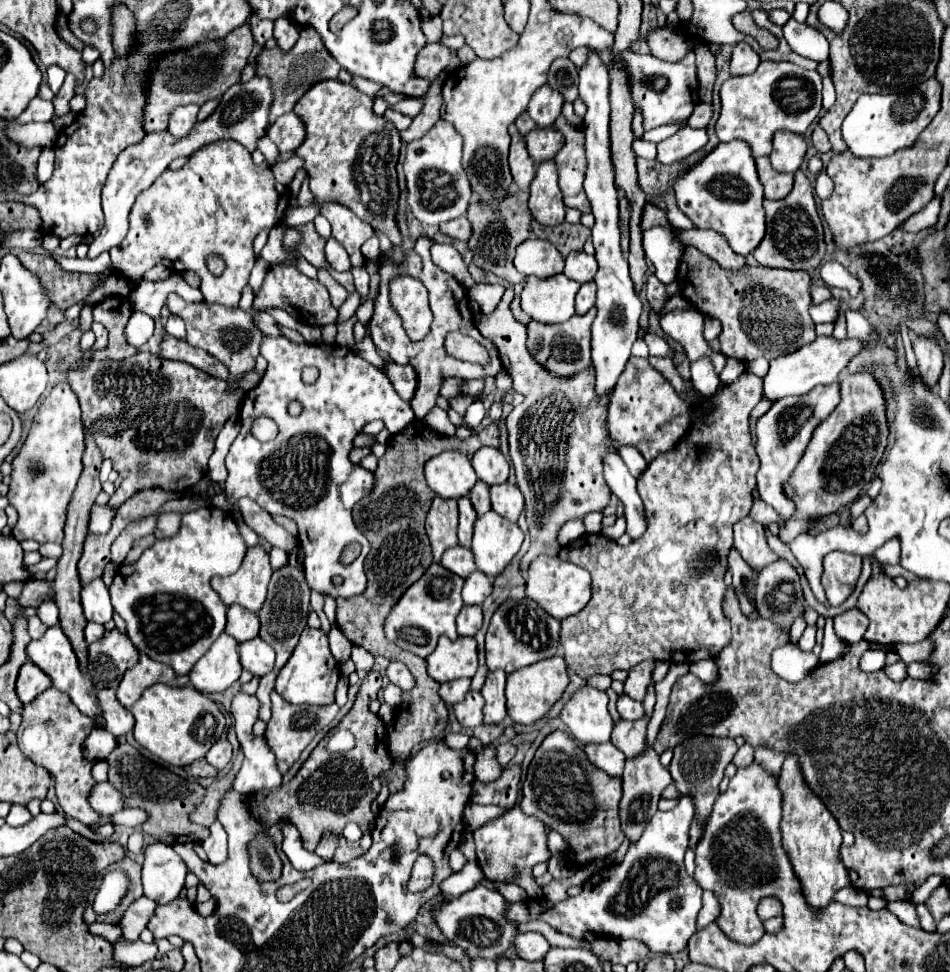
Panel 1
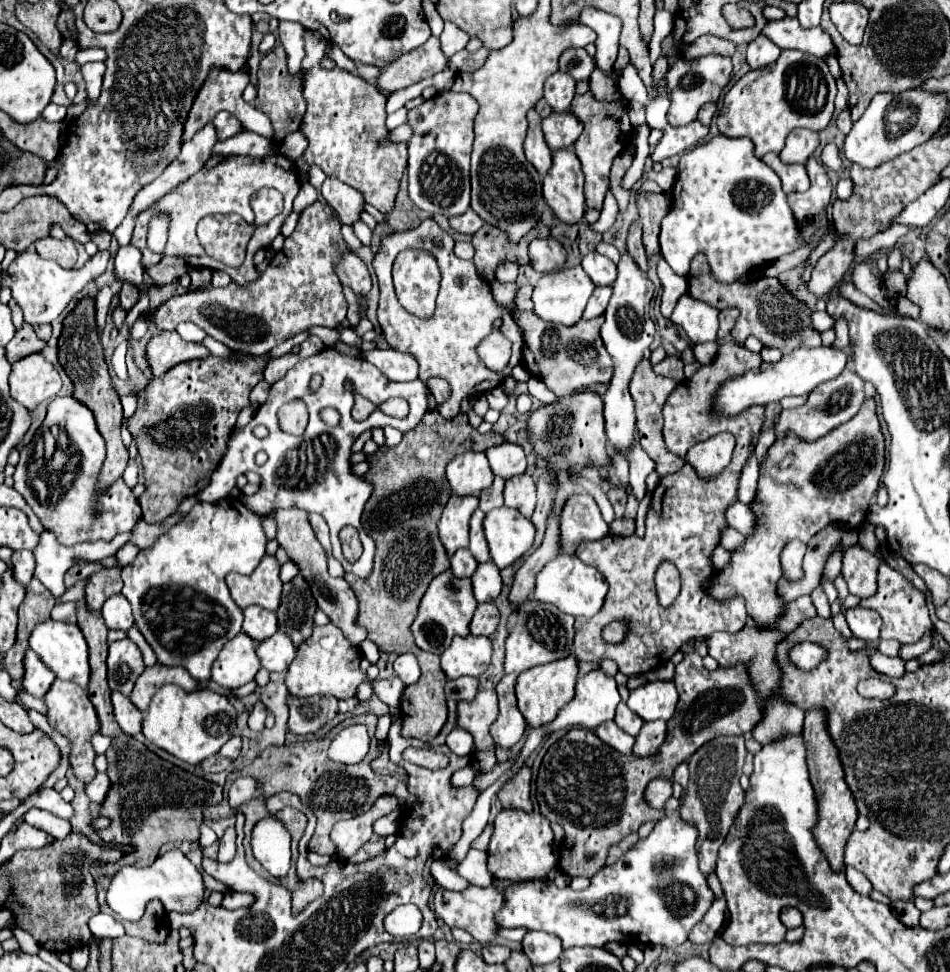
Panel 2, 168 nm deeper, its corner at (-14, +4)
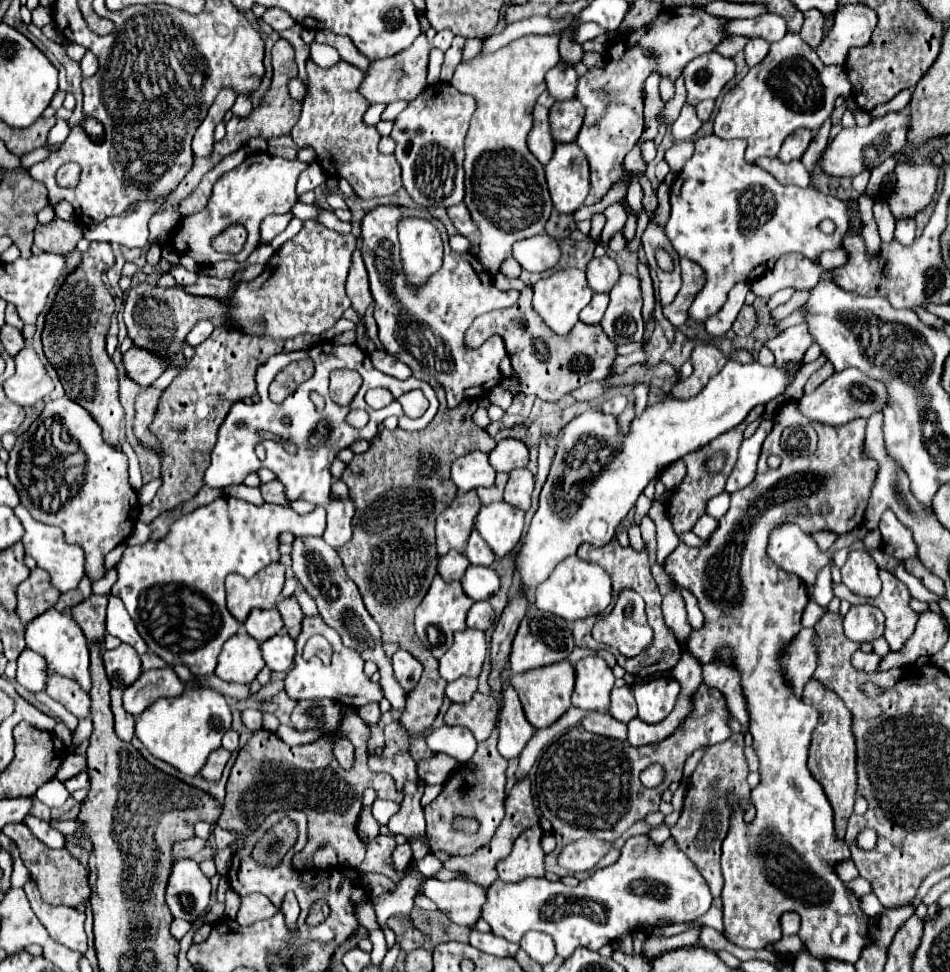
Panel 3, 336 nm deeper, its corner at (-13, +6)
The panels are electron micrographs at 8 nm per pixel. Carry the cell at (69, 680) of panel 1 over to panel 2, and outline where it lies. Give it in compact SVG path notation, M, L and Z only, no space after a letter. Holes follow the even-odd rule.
M46 620L46 622L38 624L30 636L30 648L42 658L42 662L48 668L52 668L52 672L60 680L70 680L82 688L88 688L88 680L90 680L88 646L86 646L86 640L76 624L56 622L56 620Z

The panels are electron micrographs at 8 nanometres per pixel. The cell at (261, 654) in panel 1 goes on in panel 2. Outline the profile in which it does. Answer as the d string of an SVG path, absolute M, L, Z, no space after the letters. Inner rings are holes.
M276 632L274 636L256 644L256 654L260 658L260 664L268 672L284 672L284 670L288 670L290 662L294 660L296 648L292 646L292 642L286 634Z

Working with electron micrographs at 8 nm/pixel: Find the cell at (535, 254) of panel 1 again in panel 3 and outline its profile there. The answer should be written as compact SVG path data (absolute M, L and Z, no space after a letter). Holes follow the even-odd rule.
M539 234L513 244L513 258L521 264L523 270L529 272L551 270L557 264L559 256L561 252L557 242L547 234Z

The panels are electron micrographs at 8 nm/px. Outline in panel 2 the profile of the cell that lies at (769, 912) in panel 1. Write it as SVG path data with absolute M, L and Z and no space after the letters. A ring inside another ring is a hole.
M784 908L782 914L780 914L780 920L786 928L796 928L796 926L802 924L802 914L796 908Z

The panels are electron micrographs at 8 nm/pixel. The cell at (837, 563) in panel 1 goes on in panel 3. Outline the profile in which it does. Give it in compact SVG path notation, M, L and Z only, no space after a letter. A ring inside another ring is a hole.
M853 550L841 568L843 584L859 596L875 598L881 592L881 580L877 576L879 568L875 560L865 550Z

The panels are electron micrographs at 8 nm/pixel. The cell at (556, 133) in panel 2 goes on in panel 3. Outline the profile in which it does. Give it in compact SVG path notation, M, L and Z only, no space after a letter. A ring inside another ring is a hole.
M577 98L555 102L549 110L551 134L555 142L573 142L581 130L583 116L585 116L585 108Z

